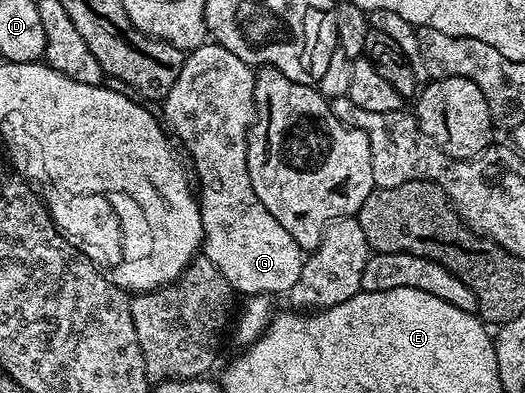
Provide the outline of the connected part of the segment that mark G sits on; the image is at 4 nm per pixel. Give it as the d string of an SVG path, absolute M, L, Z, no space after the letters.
M206 41L185 56L183 69L179 69L179 77L175 85L171 85L171 93L163 100L165 107L164 122L171 128L172 134L177 134L176 142L189 150L193 158L193 167L197 170L199 187L199 202L201 205L201 220L203 221L203 254L208 257L227 277L234 292L248 297L252 295L275 296L276 291L288 293L299 281L299 273L303 262L303 252L299 245L295 245L295 237L263 209L259 197L255 197L255 189L251 189L251 177L247 173L247 141L249 128L257 110L253 94L255 93L255 71L248 67L231 49L223 49L219 44Z

